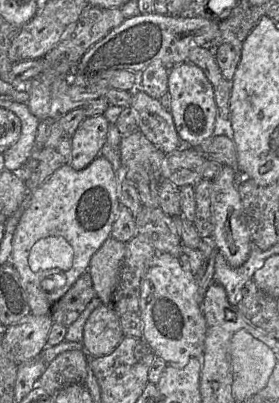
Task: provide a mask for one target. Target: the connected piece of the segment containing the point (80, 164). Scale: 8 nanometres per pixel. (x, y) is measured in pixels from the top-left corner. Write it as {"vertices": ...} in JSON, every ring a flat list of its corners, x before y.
{"vertices":[[104,115,86,117,71,139,70,166,75,170,87,167,98,155,106,142,109,121]]}

